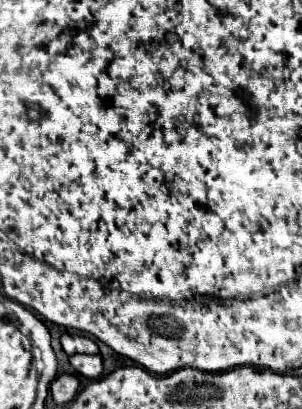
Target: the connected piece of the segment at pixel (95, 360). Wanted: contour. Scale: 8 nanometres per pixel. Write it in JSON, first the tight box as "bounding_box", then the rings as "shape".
{"bounding_box":[69,353,103,379],"shape":[[[77,353],[73,357],[69,357],[71,365],[75,367],[77,373],[81,373],[87,379],[97,379],[103,371],[103,359],[101,355],[91,355],[91,353]]]}

